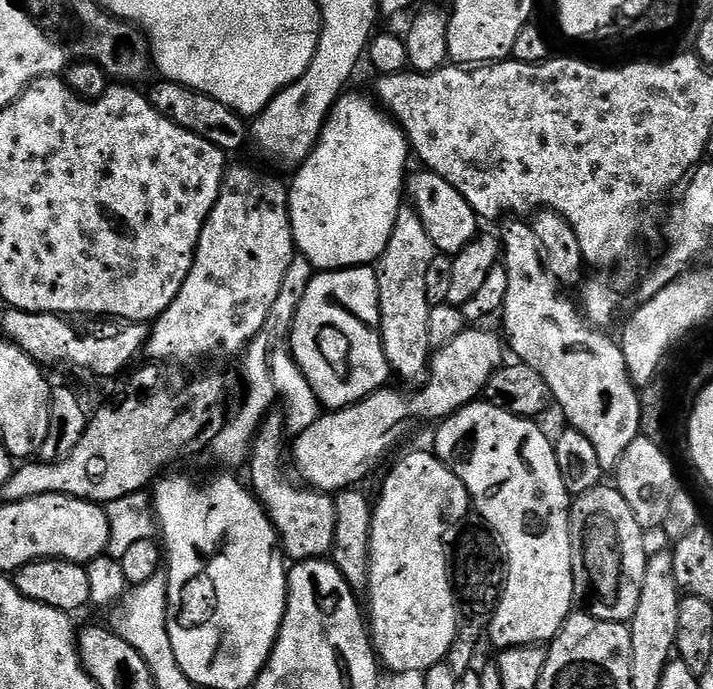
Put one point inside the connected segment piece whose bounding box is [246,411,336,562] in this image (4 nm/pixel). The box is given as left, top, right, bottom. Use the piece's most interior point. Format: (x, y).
(303, 517)

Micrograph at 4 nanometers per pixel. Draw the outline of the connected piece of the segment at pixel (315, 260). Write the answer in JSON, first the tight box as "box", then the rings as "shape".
{"box":[288,90,410,270],"shape":[[[353,90],[345,91],[343,96],[339,96],[332,112],[328,115],[328,121],[324,124],[322,134],[314,146],[314,150],[306,158],[306,162],[295,169],[296,176],[290,180],[290,191],[288,193],[288,213],[292,219],[292,241],[296,244],[296,252],[304,256],[311,262],[316,270],[335,270],[337,268],[358,268],[371,265],[380,259],[382,250],[386,250],[386,242],[390,242],[390,234],[394,230],[394,222],[398,210],[402,206],[400,199],[406,196],[406,175],[404,171],[408,168],[408,156],[410,160],[410,145],[408,137],[405,136],[403,128],[384,111],[383,107],[371,95],[359,96]]]}

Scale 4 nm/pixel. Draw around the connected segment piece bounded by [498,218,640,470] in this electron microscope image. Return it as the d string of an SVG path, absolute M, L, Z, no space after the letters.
M509 219L509 224L501 232L498 239L502 249L502 263L506 270L506 302L502 309L504 316L504 332L507 347L517 361L530 370L538 370L542 378L546 378L546 386L551 399L564 411L567 423L577 428L586 439L598 450L598 462L606 470L614 470L626 454L626 446L634 442L640 435L640 392L632 383L627 370L626 358L619 343L607 336L607 331L593 326L586 319L583 311L576 308L563 296L561 285L544 265L544 254L538 242L538 234L523 219Z

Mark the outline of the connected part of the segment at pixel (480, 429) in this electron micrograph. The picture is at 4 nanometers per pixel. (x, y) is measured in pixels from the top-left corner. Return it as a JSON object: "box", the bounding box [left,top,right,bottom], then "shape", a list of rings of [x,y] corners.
{"box":[434,402,576,649],"shape":[[[473,402],[459,408],[451,416],[439,421],[436,432],[436,448],[434,454],[444,463],[449,470],[466,486],[468,499],[471,507],[480,511],[480,516],[485,520],[487,527],[494,533],[497,541],[502,545],[502,551],[506,557],[506,579],[504,581],[504,590],[500,593],[500,600],[496,604],[496,611],[492,614],[492,619],[488,622],[487,639],[492,639],[497,644],[497,649],[517,648],[527,644],[543,644],[556,639],[560,635],[562,626],[567,622],[569,616],[574,611],[574,601],[576,600],[576,591],[574,590],[574,574],[572,573],[572,518],[570,509],[573,497],[568,495],[566,482],[562,482],[562,474],[558,470],[558,458],[553,441],[548,440],[548,436],[539,428],[535,419],[526,416],[515,416],[498,406],[487,402]]]}

